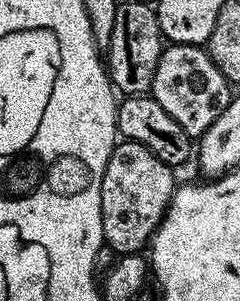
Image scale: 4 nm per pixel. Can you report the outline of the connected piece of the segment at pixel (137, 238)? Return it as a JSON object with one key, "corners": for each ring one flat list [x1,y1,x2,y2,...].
{"corners":[[125,139,117,143,102,174,102,230,109,249,112,247,116,254,136,254,149,247,178,187,176,175,169,164,150,154,146,146]]}

